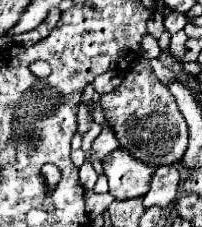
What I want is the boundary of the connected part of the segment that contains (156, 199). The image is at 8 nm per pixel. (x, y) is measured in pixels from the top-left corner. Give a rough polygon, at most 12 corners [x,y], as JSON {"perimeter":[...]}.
{"perimeter":[[159,166],[145,208],[167,208],[177,198],[181,176],[175,166]]}

